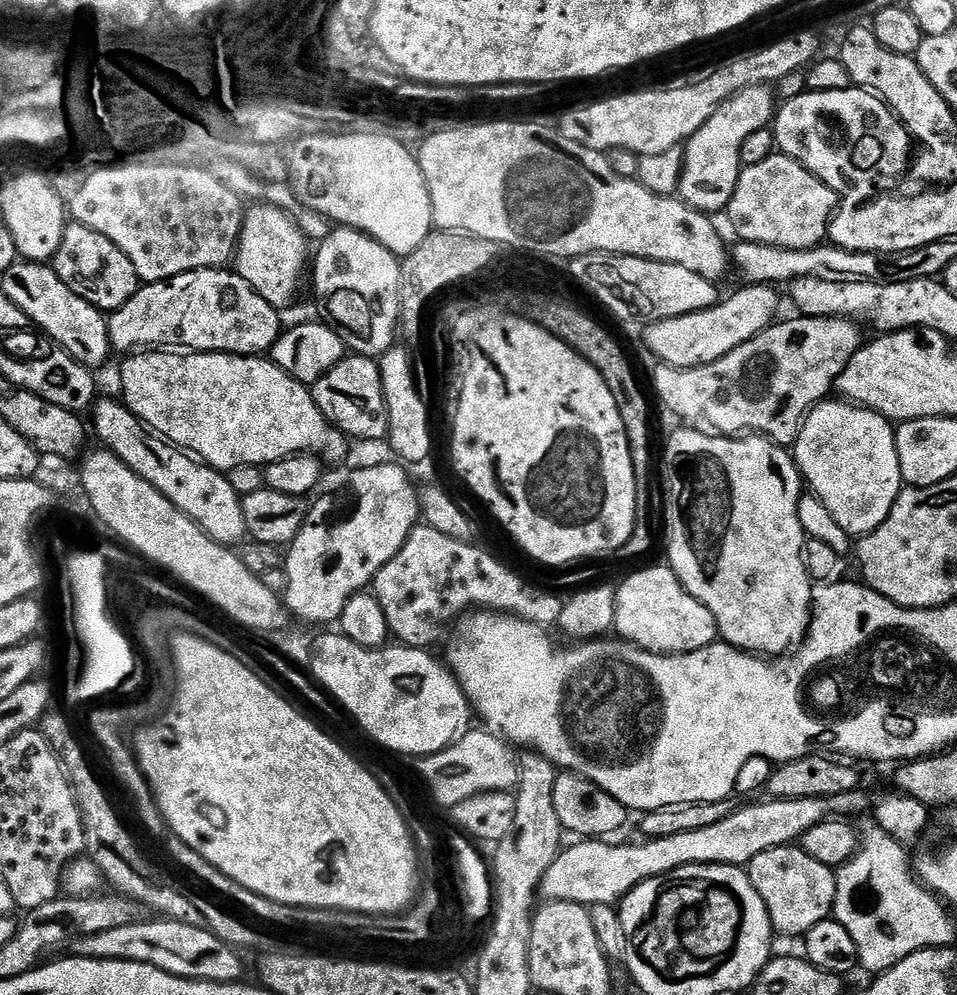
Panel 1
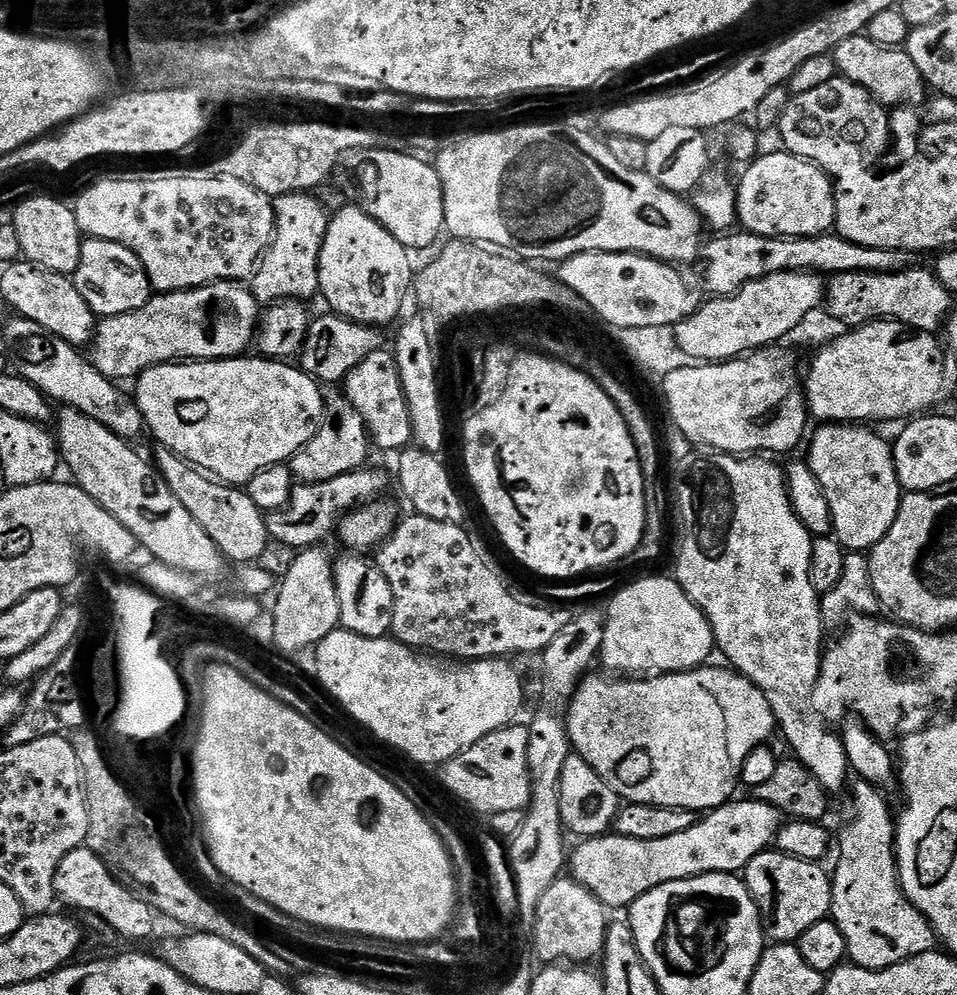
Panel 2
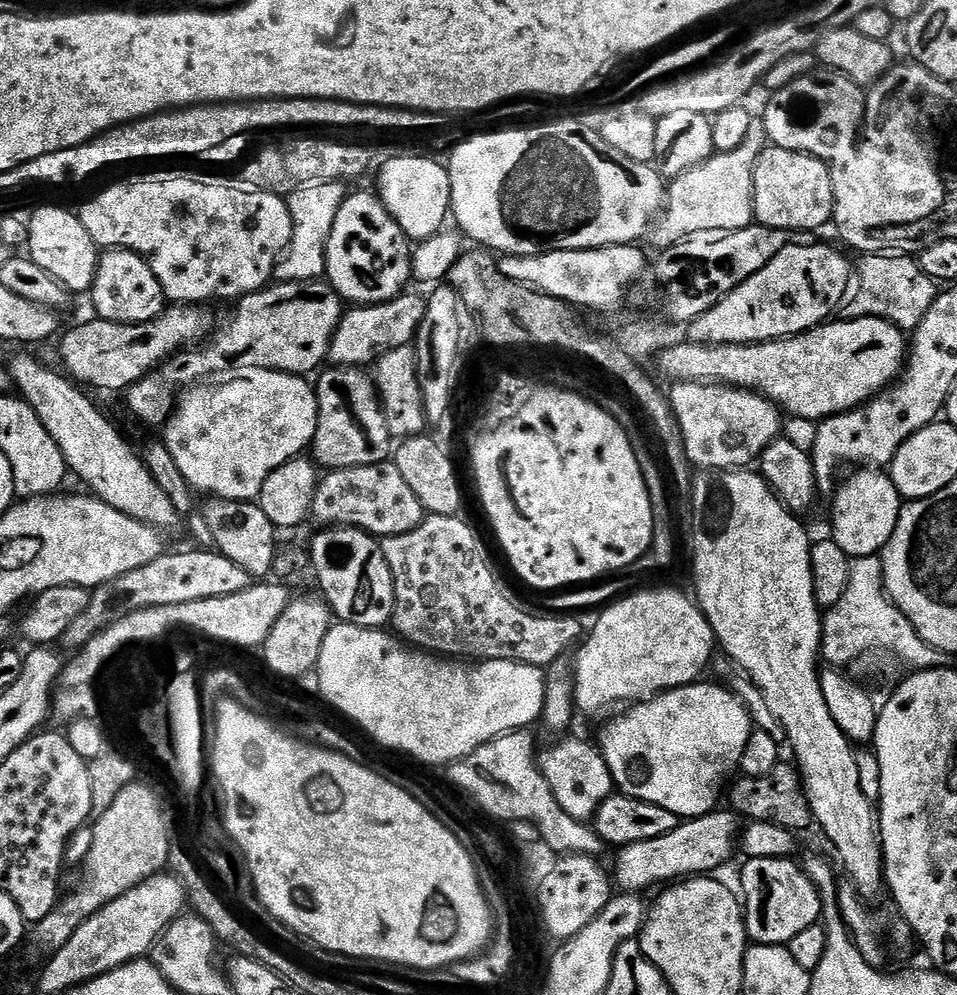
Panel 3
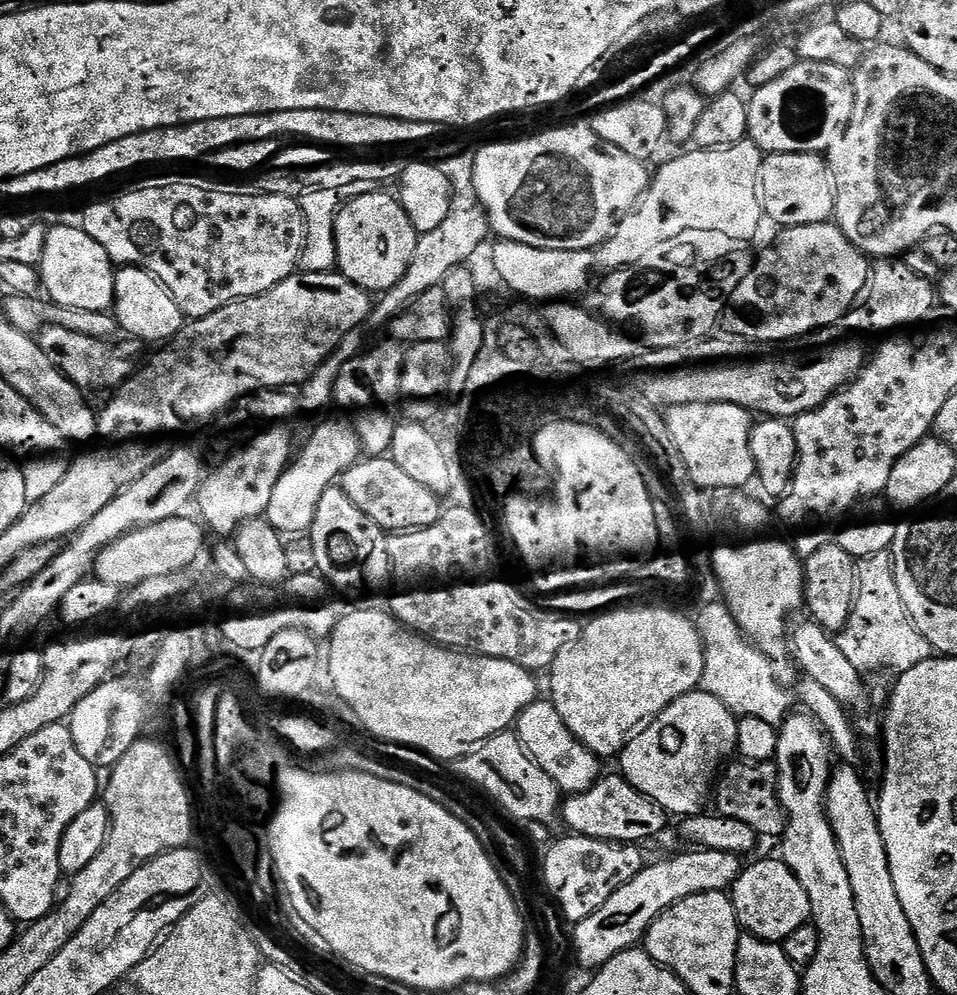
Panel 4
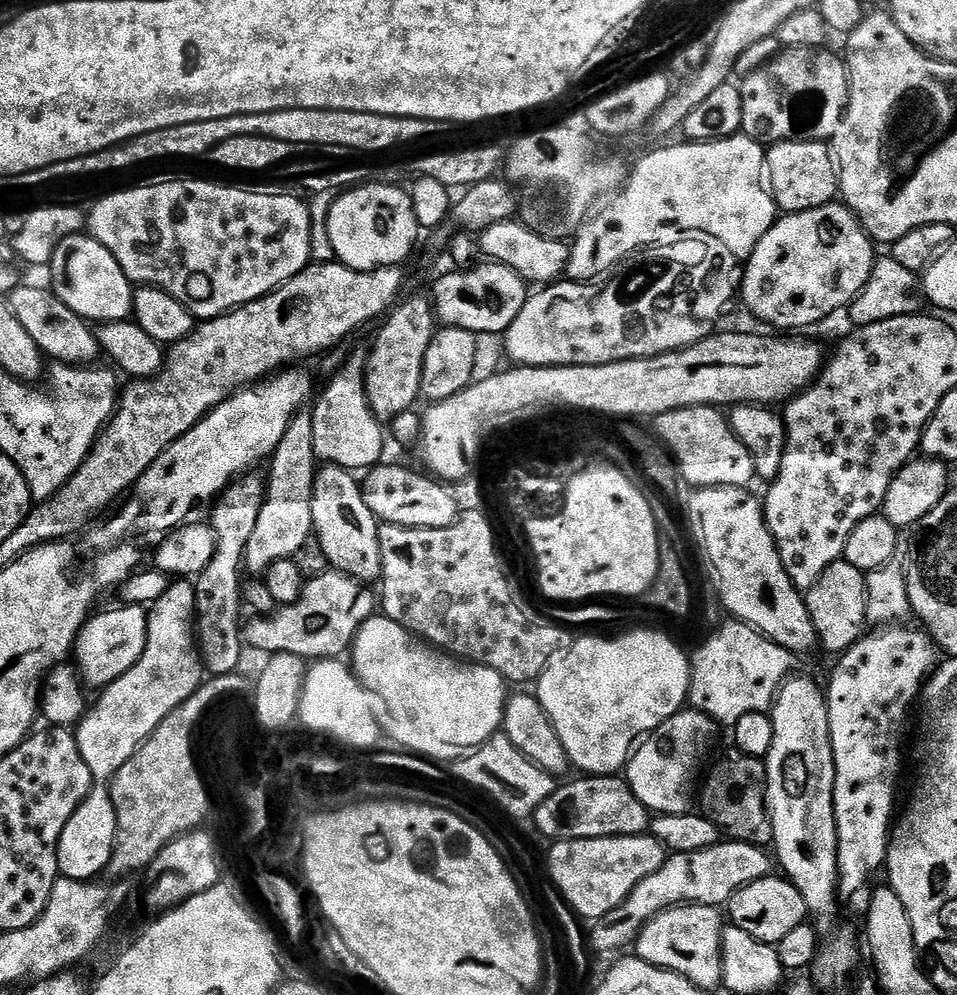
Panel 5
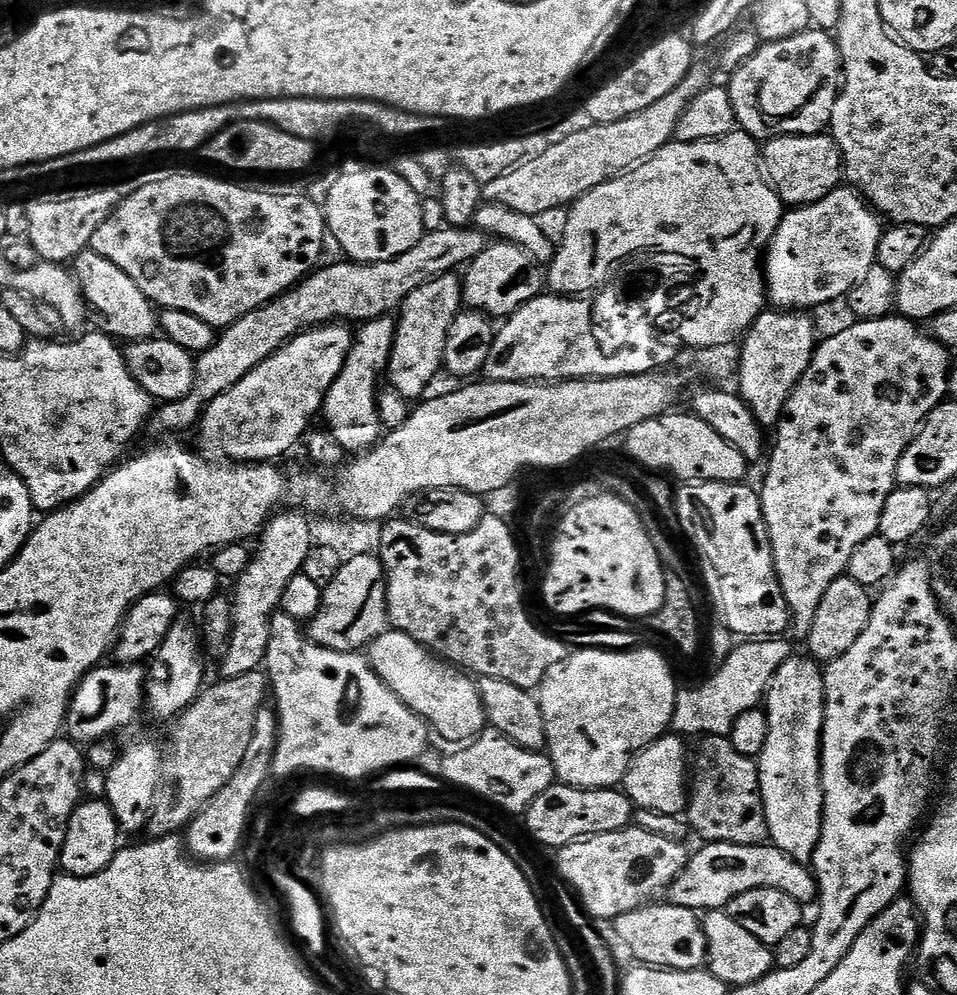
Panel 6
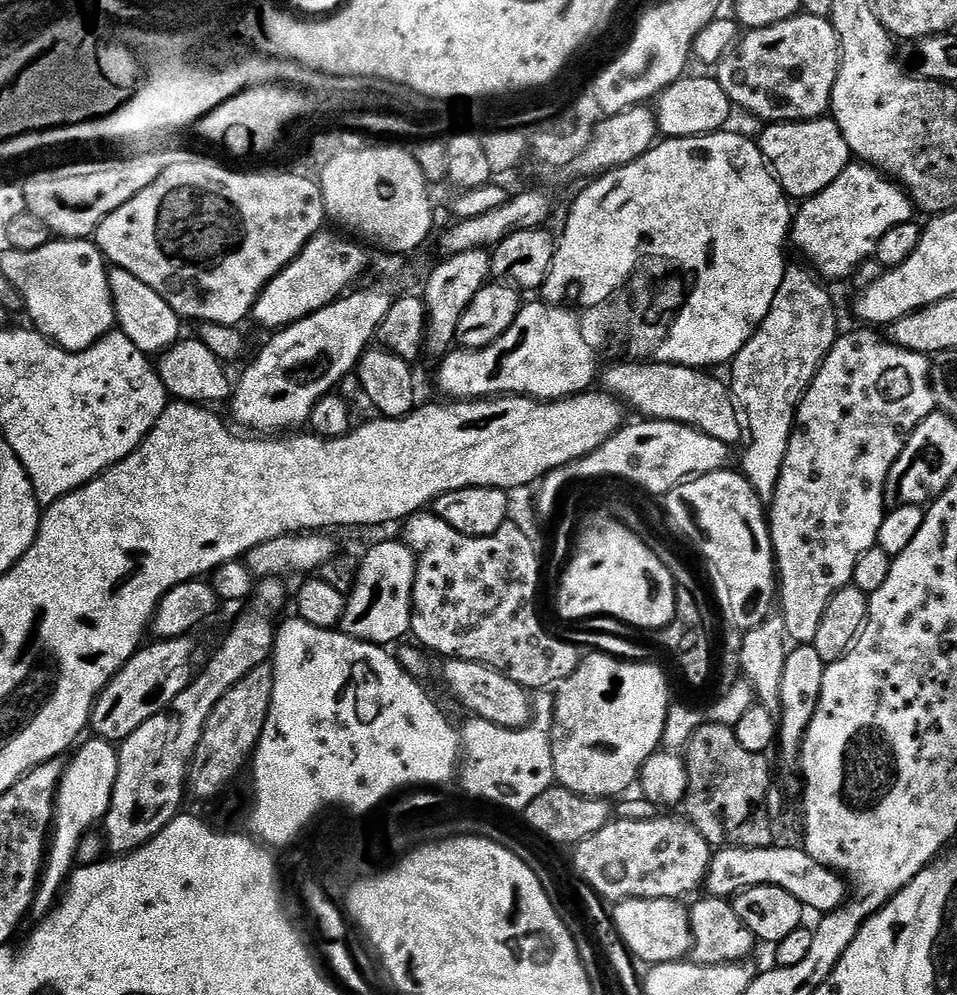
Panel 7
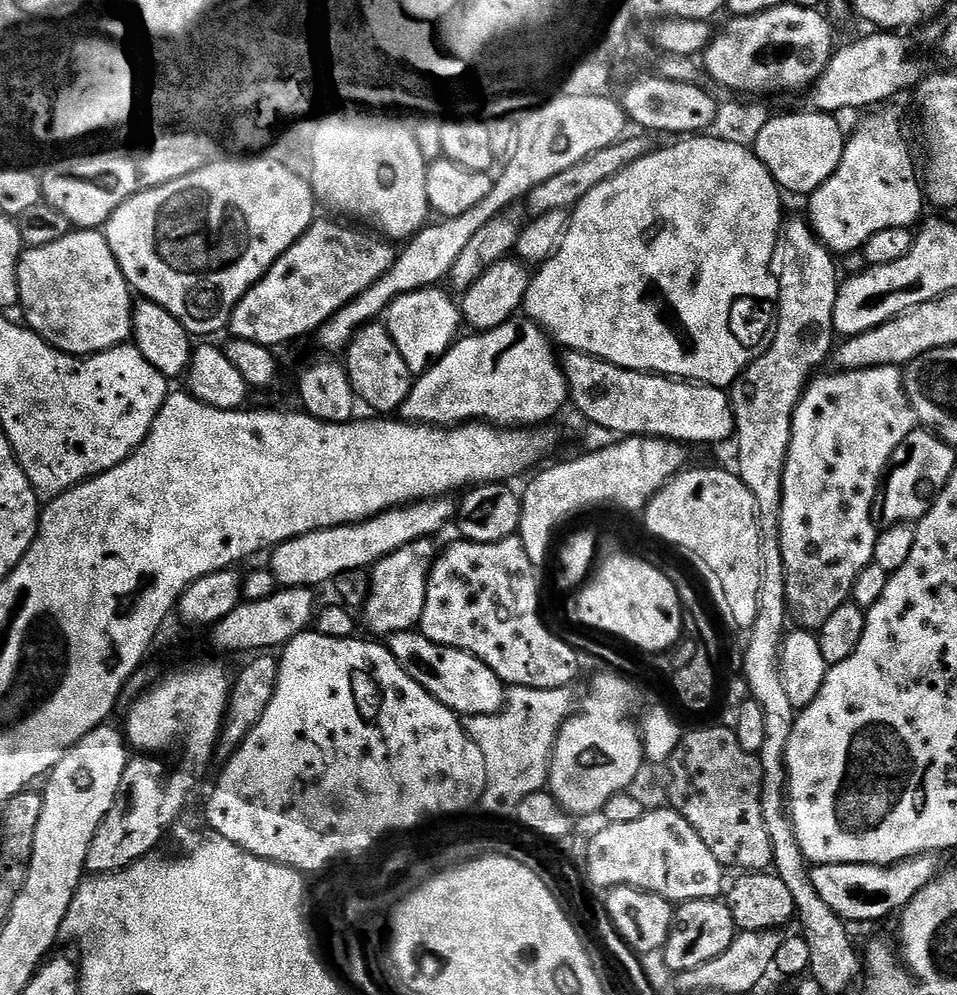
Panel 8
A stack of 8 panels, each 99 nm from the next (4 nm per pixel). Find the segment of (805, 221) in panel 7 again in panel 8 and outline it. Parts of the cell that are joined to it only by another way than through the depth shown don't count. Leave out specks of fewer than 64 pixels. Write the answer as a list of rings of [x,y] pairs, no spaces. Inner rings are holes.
[[[876,110],[867,115],[870,117],[857,126],[856,133],[847,137],[838,170],[834,170],[831,178],[822,182],[822,186],[818,186],[818,190],[807,197],[806,219],[812,225],[818,239],[833,254],[861,251],[865,242],[874,238],[878,230],[912,228],[925,215],[925,189],[922,187],[921,177],[916,177],[916,168],[912,165],[912,152],[904,141],[904,128],[894,113],[880,111],[884,110]]]

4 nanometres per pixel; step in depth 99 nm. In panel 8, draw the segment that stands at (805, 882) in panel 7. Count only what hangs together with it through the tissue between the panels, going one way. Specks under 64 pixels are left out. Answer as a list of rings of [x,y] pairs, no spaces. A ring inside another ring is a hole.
[[[929,854],[887,866],[817,863],[810,873],[814,890],[822,902],[826,902],[826,906],[830,906],[830,910],[834,910],[834,914],[845,922],[884,920],[891,912],[899,913],[926,885],[937,879],[941,871],[940,860],[939,855]]]

